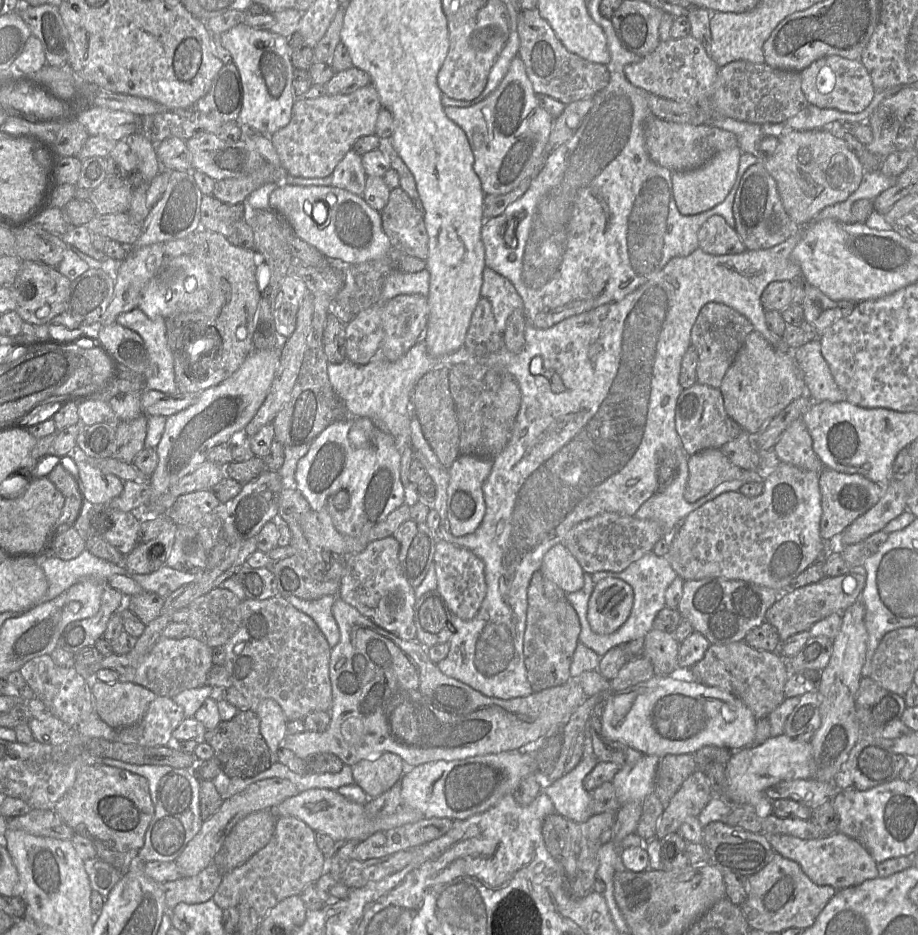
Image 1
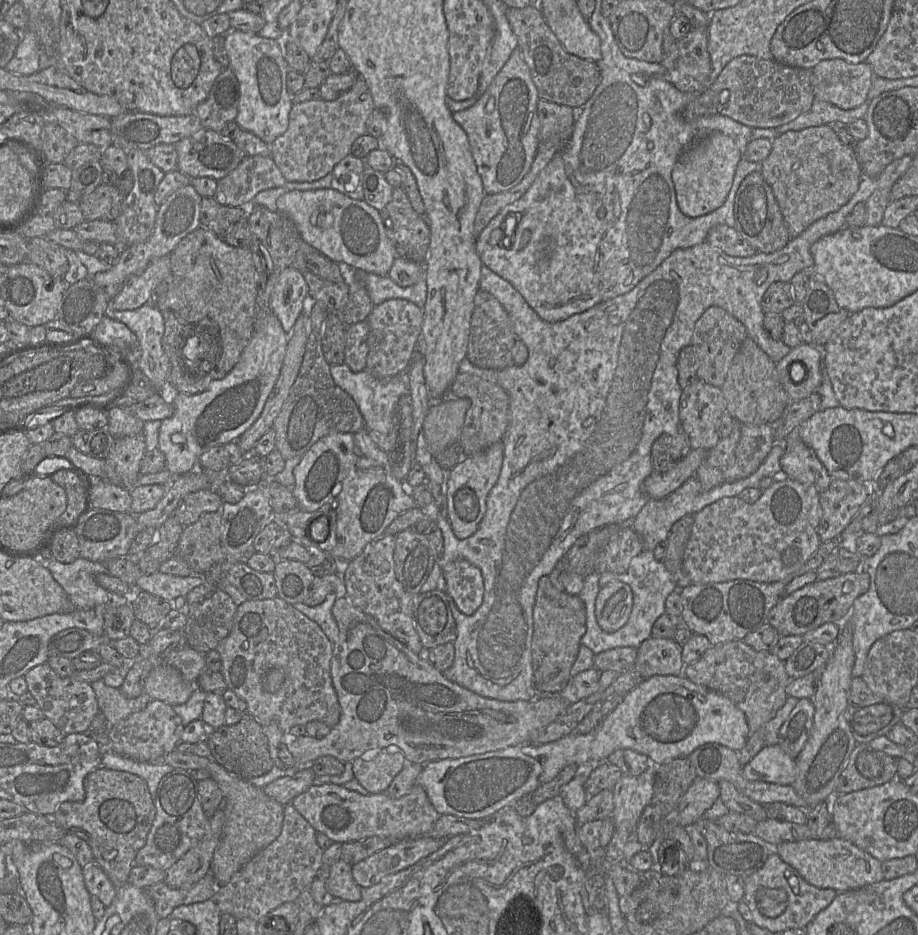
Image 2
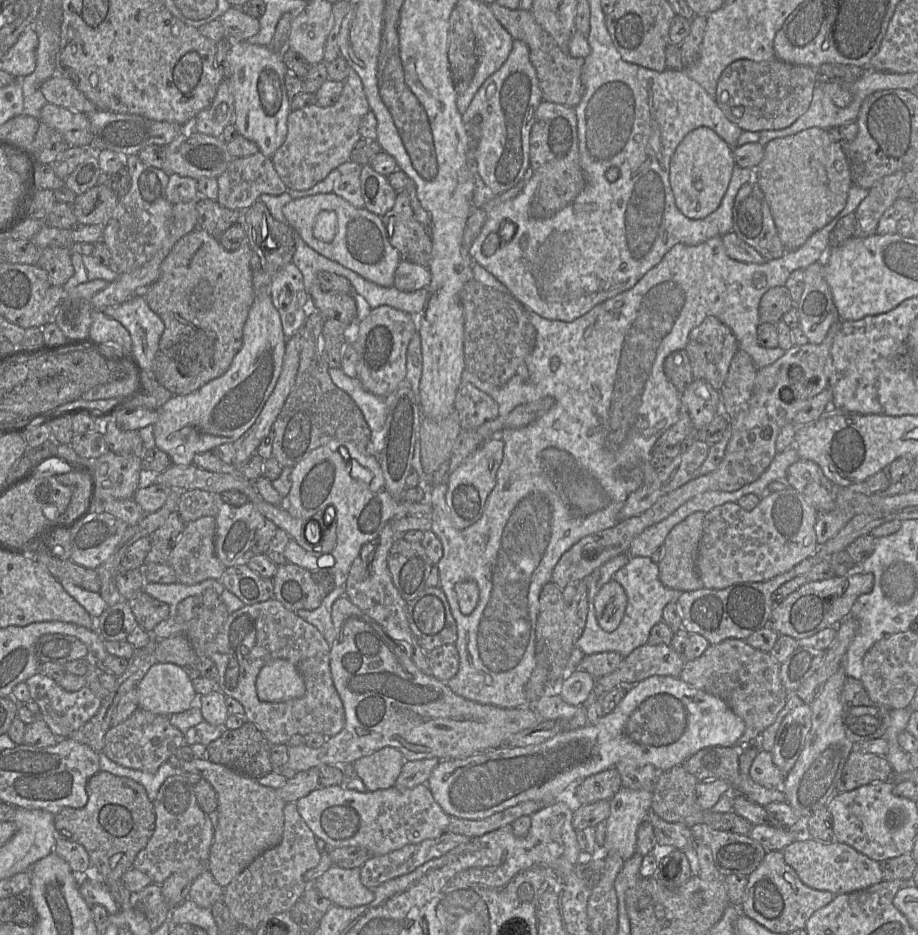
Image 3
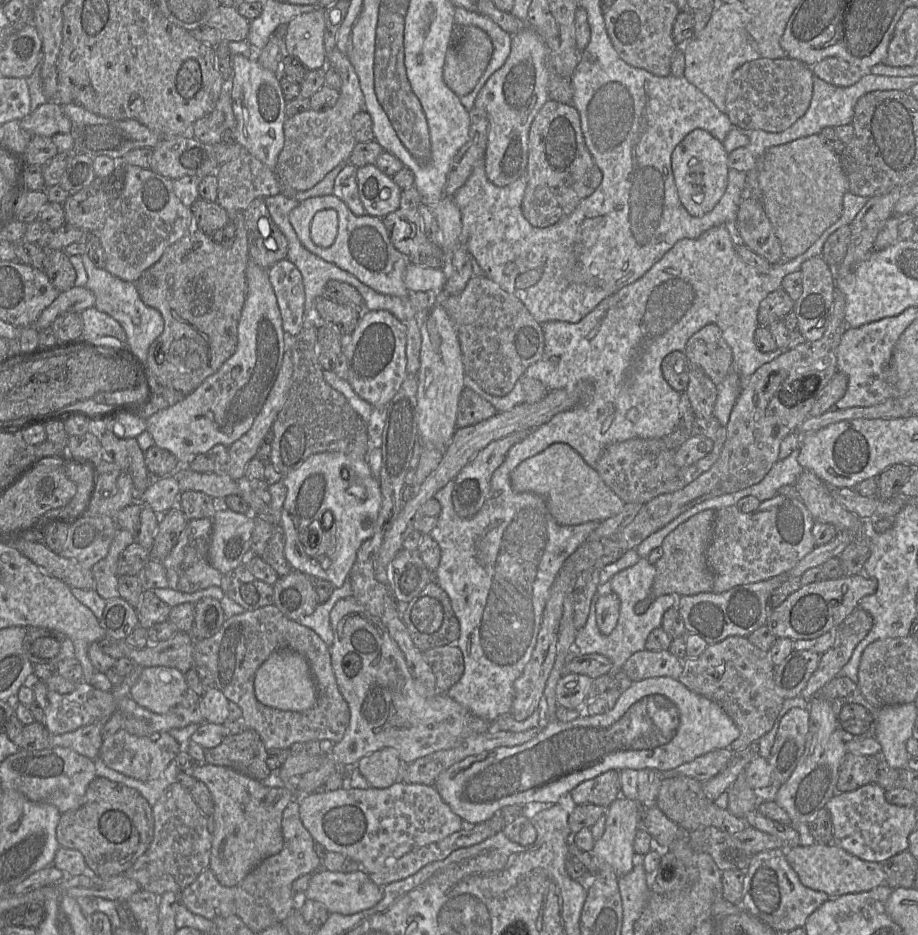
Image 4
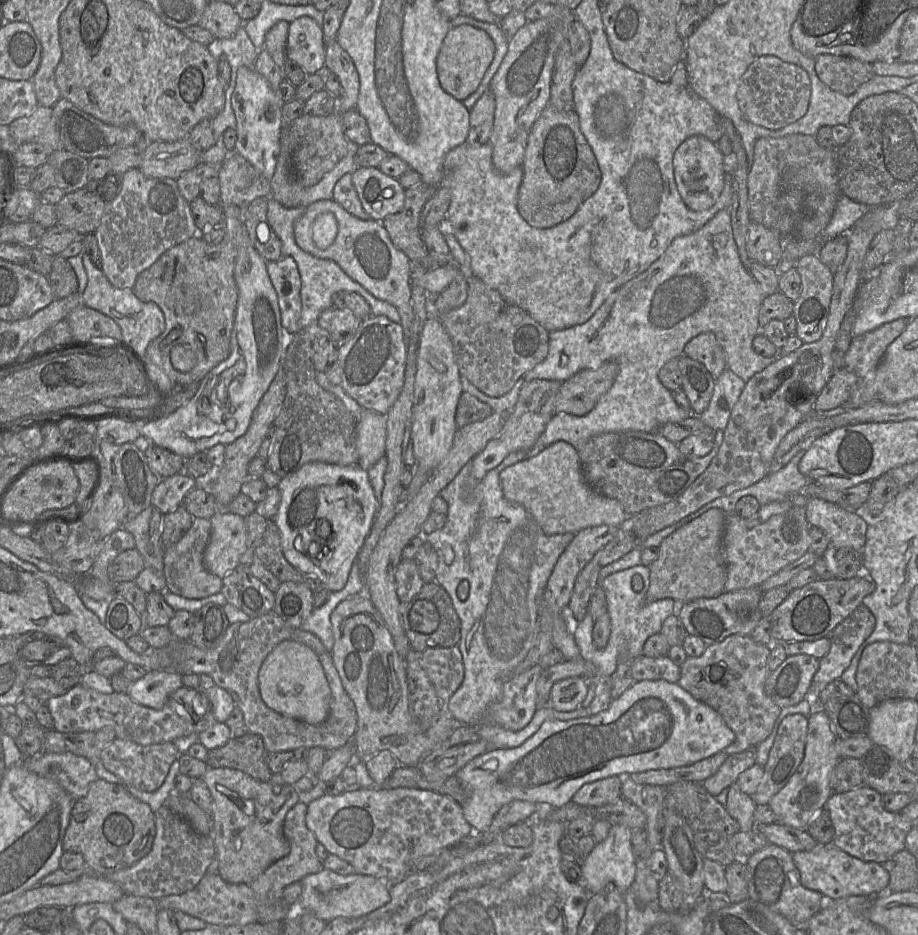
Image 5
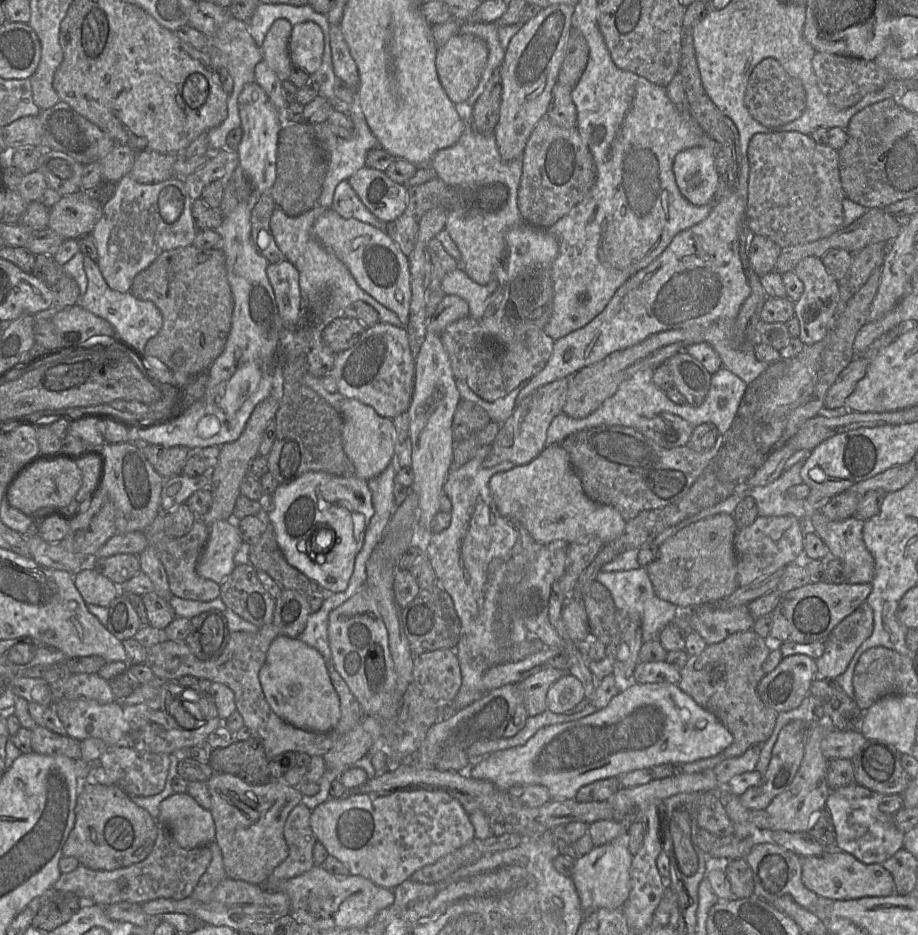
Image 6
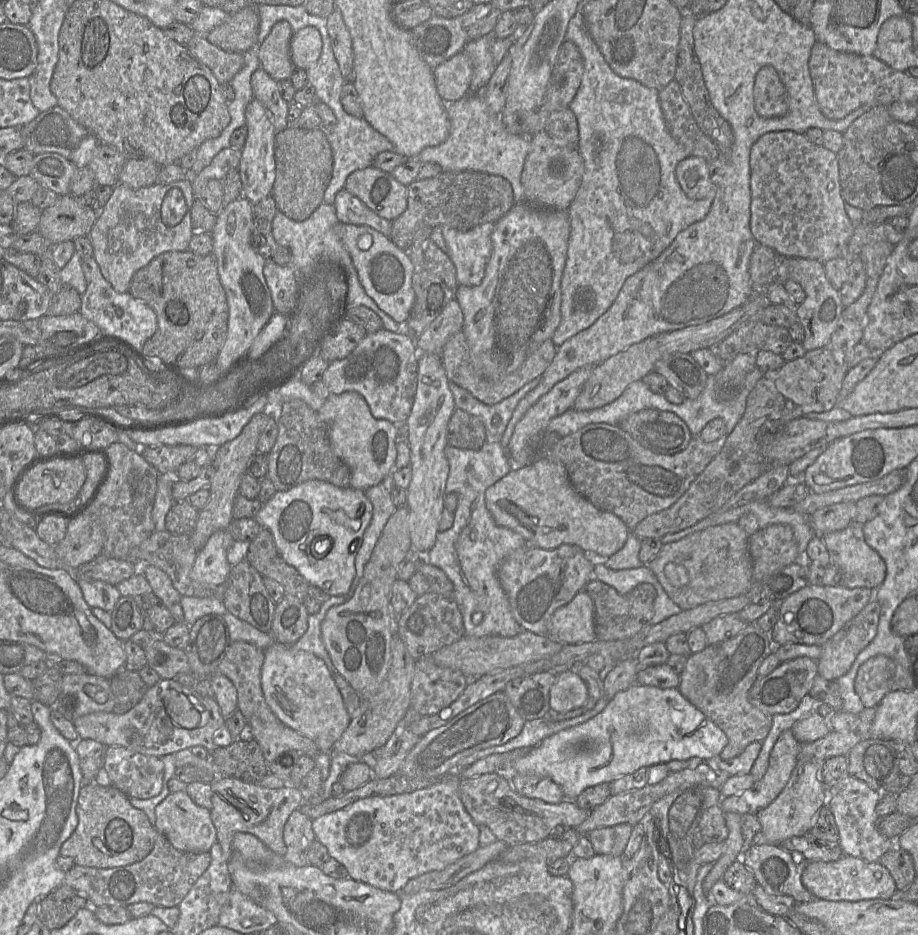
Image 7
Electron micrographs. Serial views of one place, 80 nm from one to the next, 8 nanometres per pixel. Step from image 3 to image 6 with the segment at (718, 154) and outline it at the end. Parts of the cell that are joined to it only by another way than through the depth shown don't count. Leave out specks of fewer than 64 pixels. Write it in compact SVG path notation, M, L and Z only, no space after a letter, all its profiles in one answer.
M699 146L683 150L674 158L673 171L679 191L693 205L707 204L718 188L715 158Z

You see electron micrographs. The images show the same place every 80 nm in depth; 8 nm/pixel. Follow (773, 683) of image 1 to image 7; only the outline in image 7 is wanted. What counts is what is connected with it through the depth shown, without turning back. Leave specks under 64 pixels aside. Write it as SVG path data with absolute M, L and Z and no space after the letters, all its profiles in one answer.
M749 623L737 636L718 644L707 645L701 652L687 657L686 665L680 674L680 693L706 717L712 720L728 737L729 743L719 755L729 760L740 755L753 742L762 742L773 725L773 715L763 712L748 699L748 693L759 678L758 670L763 660L773 653L771 635L764 632L756 623Z

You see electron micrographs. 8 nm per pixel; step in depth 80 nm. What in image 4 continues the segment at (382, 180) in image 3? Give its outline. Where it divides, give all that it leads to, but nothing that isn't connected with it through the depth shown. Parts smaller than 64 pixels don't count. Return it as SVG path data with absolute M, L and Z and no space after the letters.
M368 164L359 167L357 184L359 197L368 215L382 219L399 208L402 189L377 166Z

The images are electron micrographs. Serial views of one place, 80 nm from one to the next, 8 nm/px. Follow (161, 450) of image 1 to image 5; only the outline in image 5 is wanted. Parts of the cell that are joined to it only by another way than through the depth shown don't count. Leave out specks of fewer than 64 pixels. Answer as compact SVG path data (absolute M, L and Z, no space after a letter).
M245 226L236 232L236 246L234 279L238 299L229 356L204 376L196 394L184 405L158 420L138 423L141 435L185 460L217 444L231 444L246 433L253 412L282 365L289 339L282 326L267 261L255 249Z

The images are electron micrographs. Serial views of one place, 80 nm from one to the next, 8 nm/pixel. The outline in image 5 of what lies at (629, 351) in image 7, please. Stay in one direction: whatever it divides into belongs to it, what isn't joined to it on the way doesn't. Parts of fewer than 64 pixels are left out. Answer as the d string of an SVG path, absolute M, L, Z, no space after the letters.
M607 361L597 369L582 370L562 383L554 402L555 414L565 412L583 416L611 388L618 375L616 361Z

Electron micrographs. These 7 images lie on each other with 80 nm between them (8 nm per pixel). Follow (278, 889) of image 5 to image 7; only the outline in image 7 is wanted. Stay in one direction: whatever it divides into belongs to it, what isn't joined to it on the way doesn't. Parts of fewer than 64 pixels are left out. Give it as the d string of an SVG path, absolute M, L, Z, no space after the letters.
M300 809L294 810L284 826L283 839L286 845L284 860L296 867L309 864L308 851L316 839L312 829L312 819Z

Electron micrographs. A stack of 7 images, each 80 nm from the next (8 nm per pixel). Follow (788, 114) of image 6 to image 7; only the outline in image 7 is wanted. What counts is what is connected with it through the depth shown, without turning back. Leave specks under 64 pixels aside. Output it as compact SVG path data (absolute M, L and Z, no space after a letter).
M771 65L758 71L753 97L755 110L762 118L780 118L788 112L788 93L776 69Z

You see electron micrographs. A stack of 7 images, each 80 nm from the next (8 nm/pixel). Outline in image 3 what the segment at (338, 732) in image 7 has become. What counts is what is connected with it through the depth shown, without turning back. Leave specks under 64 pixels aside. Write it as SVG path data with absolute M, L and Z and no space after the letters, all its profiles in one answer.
M276 659L266 664L256 679L258 698L265 702L284 702L305 694L304 680L289 661Z

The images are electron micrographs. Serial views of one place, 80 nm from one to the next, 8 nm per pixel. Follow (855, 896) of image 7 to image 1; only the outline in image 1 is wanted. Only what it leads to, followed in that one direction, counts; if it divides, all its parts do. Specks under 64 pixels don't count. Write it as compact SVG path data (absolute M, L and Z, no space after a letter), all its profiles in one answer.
M839 831L815 839L801 839L784 834L773 834L768 838L776 853L798 863L817 885L829 885L840 890L879 877L877 862L870 853L858 841Z

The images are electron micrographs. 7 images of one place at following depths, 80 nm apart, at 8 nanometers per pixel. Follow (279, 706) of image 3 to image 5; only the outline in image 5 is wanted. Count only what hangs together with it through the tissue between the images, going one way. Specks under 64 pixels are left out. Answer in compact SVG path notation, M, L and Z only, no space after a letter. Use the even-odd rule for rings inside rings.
M274 610L242 623L230 624L219 645L213 649L200 649L185 641L181 659L174 671L184 674L206 674L215 684L225 689L233 698L235 705L243 713L243 722L249 732L259 735L269 753L293 751L299 747L322 747L325 750L337 749L351 741L357 727L357 710L353 700L346 692L331 653L313 633L288 625ZM284 640L294 640L310 647L318 656L329 687L331 689L330 711L327 719L320 724L285 716L269 708L261 698L258 674L267 655Z

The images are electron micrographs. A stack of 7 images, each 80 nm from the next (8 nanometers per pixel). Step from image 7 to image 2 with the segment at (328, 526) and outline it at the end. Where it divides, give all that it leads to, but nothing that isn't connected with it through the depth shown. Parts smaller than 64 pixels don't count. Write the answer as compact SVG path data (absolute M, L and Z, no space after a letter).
M366 428L356 433L339 432L321 438L303 454L293 474L295 483L292 492L301 510L313 512L329 503L330 508L336 511L337 543L331 551L323 552L308 549L292 540L277 556L272 556L275 563L292 559L312 568L326 559L349 562L369 542L382 536L400 514L418 507L405 480L399 481L391 474L387 454L372 440Z

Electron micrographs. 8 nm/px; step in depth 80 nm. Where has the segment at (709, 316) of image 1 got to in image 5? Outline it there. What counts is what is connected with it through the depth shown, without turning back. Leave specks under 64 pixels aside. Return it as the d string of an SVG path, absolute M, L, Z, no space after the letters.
M703 332L692 338L685 345L683 355L701 363L714 381L727 368L724 351L712 332Z

